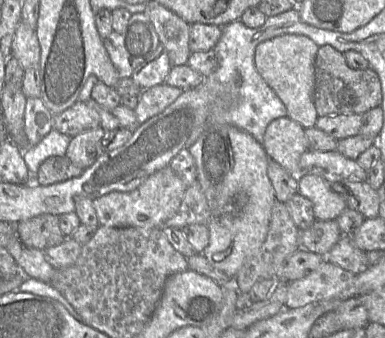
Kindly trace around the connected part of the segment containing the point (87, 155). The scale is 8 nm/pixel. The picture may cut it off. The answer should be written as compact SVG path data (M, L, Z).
M98 126L72 137L65 156L76 166L88 168L105 151L102 144L105 133L106 130Z

